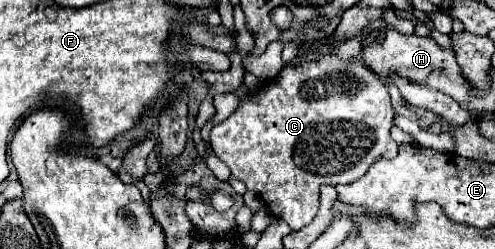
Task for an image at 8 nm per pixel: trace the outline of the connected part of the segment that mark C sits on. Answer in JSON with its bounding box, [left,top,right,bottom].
[210,54,398,230]

